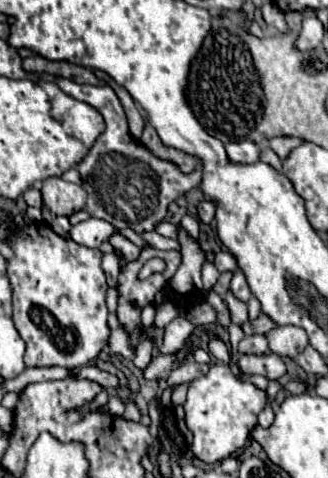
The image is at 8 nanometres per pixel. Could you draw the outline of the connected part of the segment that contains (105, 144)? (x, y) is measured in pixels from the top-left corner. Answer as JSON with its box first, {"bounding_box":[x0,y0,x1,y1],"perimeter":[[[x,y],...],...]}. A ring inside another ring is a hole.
{"bounding_box":[57,78,201,232],"perimeter":[[[57,78],[57,84],[65,94],[95,106],[103,114],[105,124],[107,124],[105,132],[97,138],[95,146],[89,150],[89,154],[77,166],[77,170],[81,172],[81,178],[83,178],[83,186],[89,194],[87,206],[85,206],[87,212],[93,218],[107,220],[115,228],[127,226],[127,228],[133,228],[135,232],[153,230],[155,224],[165,218],[167,206],[171,204],[171,200],[177,200],[179,196],[183,196],[185,192],[189,192],[191,188],[195,188],[201,182],[199,170],[195,170],[191,174],[183,174],[175,164],[159,160],[143,144],[139,144],[129,134],[127,118],[121,108],[121,102],[109,86],[77,84],[77,82],[65,80],[65,78]],[[97,170],[99,170],[99,176],[103,176],[103,178],[97,176]]]}

